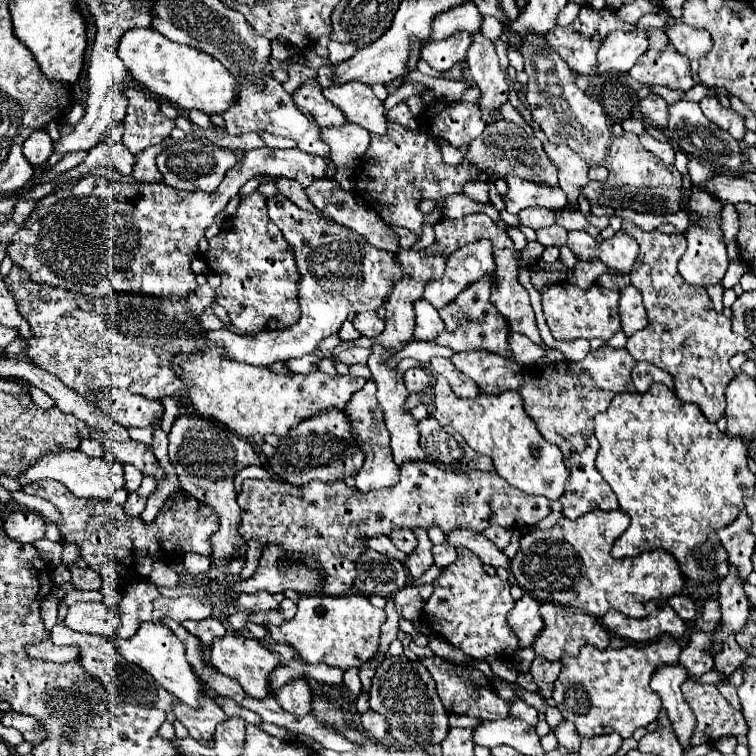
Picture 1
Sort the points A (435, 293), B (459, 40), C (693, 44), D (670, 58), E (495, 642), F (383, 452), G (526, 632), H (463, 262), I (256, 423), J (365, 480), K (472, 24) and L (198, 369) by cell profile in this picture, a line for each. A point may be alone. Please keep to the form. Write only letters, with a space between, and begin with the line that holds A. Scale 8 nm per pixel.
A H
B
C
D
E
F J
G
I L
K

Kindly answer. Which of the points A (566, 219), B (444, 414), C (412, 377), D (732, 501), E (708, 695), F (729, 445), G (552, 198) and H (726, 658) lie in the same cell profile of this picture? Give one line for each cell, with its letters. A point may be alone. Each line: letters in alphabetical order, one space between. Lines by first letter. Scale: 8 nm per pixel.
A
B
C
D F
E
G
H

